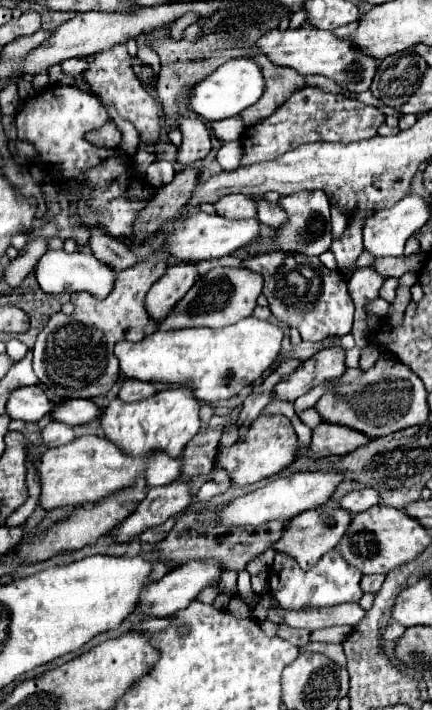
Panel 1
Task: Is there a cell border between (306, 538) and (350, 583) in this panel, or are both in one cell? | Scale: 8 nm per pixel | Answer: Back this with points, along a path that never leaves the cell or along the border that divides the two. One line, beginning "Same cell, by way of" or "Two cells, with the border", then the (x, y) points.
Two cells, with the border (277, 553), (287, 554), (291, 559), (296, 560), (300, 568), (310, 569), (318, 563), (322, 556), (325, 556), (330, 550), (337, 547)

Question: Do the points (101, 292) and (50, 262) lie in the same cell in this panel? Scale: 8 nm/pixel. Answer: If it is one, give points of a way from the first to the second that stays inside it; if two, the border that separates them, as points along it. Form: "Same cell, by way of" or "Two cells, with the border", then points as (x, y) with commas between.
Same cell, by way of (77, 276)

